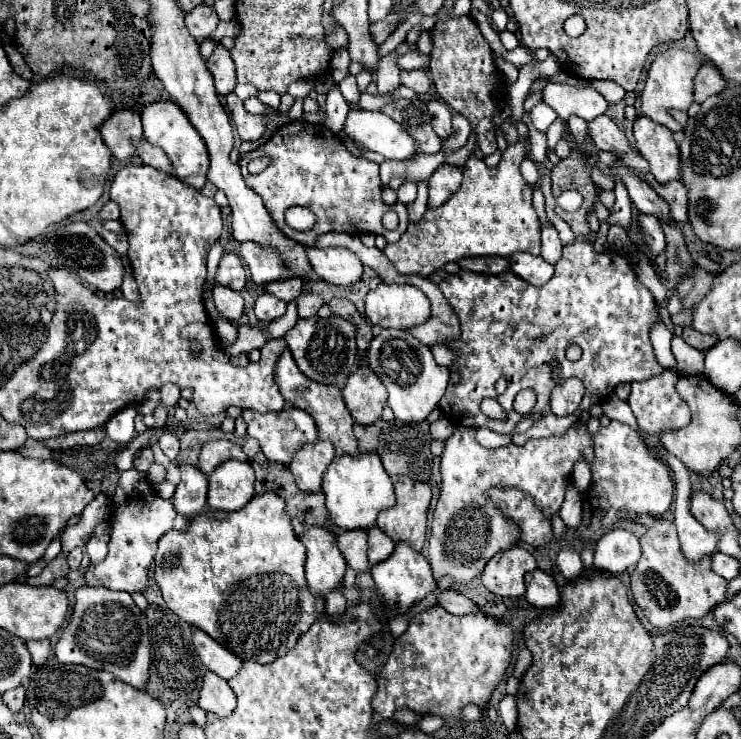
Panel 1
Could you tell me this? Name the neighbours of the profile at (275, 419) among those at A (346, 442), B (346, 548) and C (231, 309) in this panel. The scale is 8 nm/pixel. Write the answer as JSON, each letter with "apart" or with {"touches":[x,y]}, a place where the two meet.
{"A":{"touches":[308,414]},"B":"apart","C":"apart"}

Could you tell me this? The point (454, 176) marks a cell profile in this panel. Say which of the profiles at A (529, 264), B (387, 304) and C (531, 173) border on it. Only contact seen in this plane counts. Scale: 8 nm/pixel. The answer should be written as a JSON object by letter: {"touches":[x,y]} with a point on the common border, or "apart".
{"A":"apart","B":"apart","C":"apart"}

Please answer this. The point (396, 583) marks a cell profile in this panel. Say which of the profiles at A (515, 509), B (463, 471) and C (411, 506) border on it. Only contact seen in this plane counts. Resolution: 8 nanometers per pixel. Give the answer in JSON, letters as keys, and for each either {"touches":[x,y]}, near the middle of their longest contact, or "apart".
{"A":"apart","B":{"touches":[431,573]},"C":{"touches":[409,545]}}

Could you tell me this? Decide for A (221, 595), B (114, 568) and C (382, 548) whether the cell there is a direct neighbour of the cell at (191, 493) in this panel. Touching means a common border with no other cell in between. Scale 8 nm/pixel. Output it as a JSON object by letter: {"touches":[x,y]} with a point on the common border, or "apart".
{"A":{"touches":[199,513]},"B":{"touches":[177,510]},"C":"apart"}

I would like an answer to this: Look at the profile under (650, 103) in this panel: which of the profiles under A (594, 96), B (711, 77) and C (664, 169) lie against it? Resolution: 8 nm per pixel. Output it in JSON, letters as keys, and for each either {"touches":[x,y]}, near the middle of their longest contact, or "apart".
{"A":"apart","B":{"touches":[693,82]},"C":{"touches":[658,123]}}

